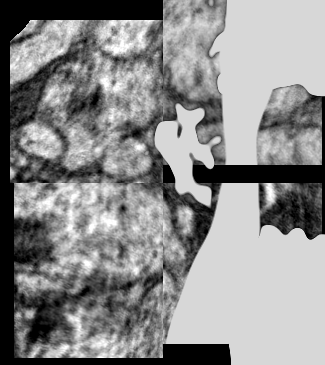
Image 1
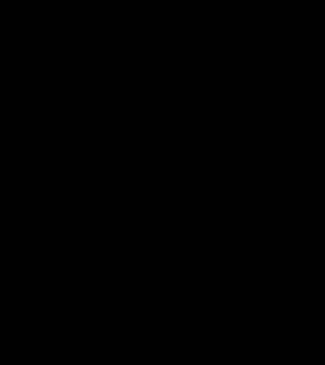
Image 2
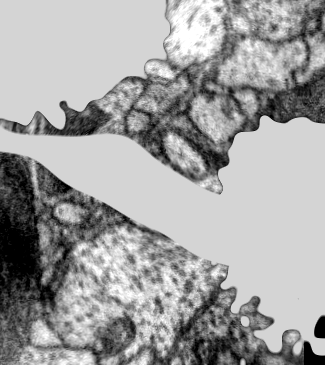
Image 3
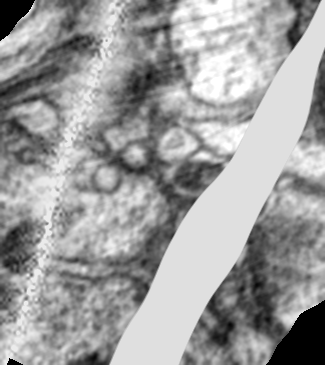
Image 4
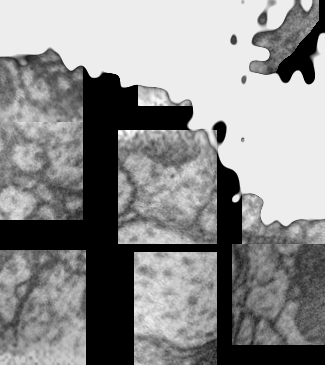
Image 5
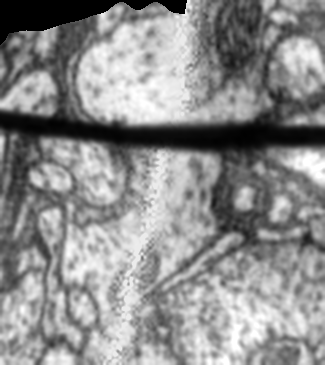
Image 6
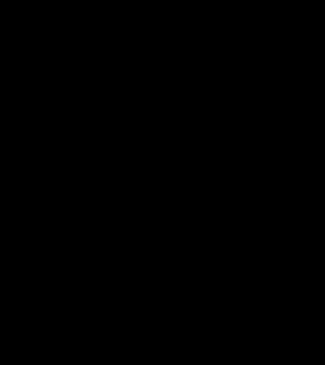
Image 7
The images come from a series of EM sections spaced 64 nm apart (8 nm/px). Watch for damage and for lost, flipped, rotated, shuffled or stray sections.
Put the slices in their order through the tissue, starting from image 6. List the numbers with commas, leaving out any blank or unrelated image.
6, 4, 1, 5, 3

